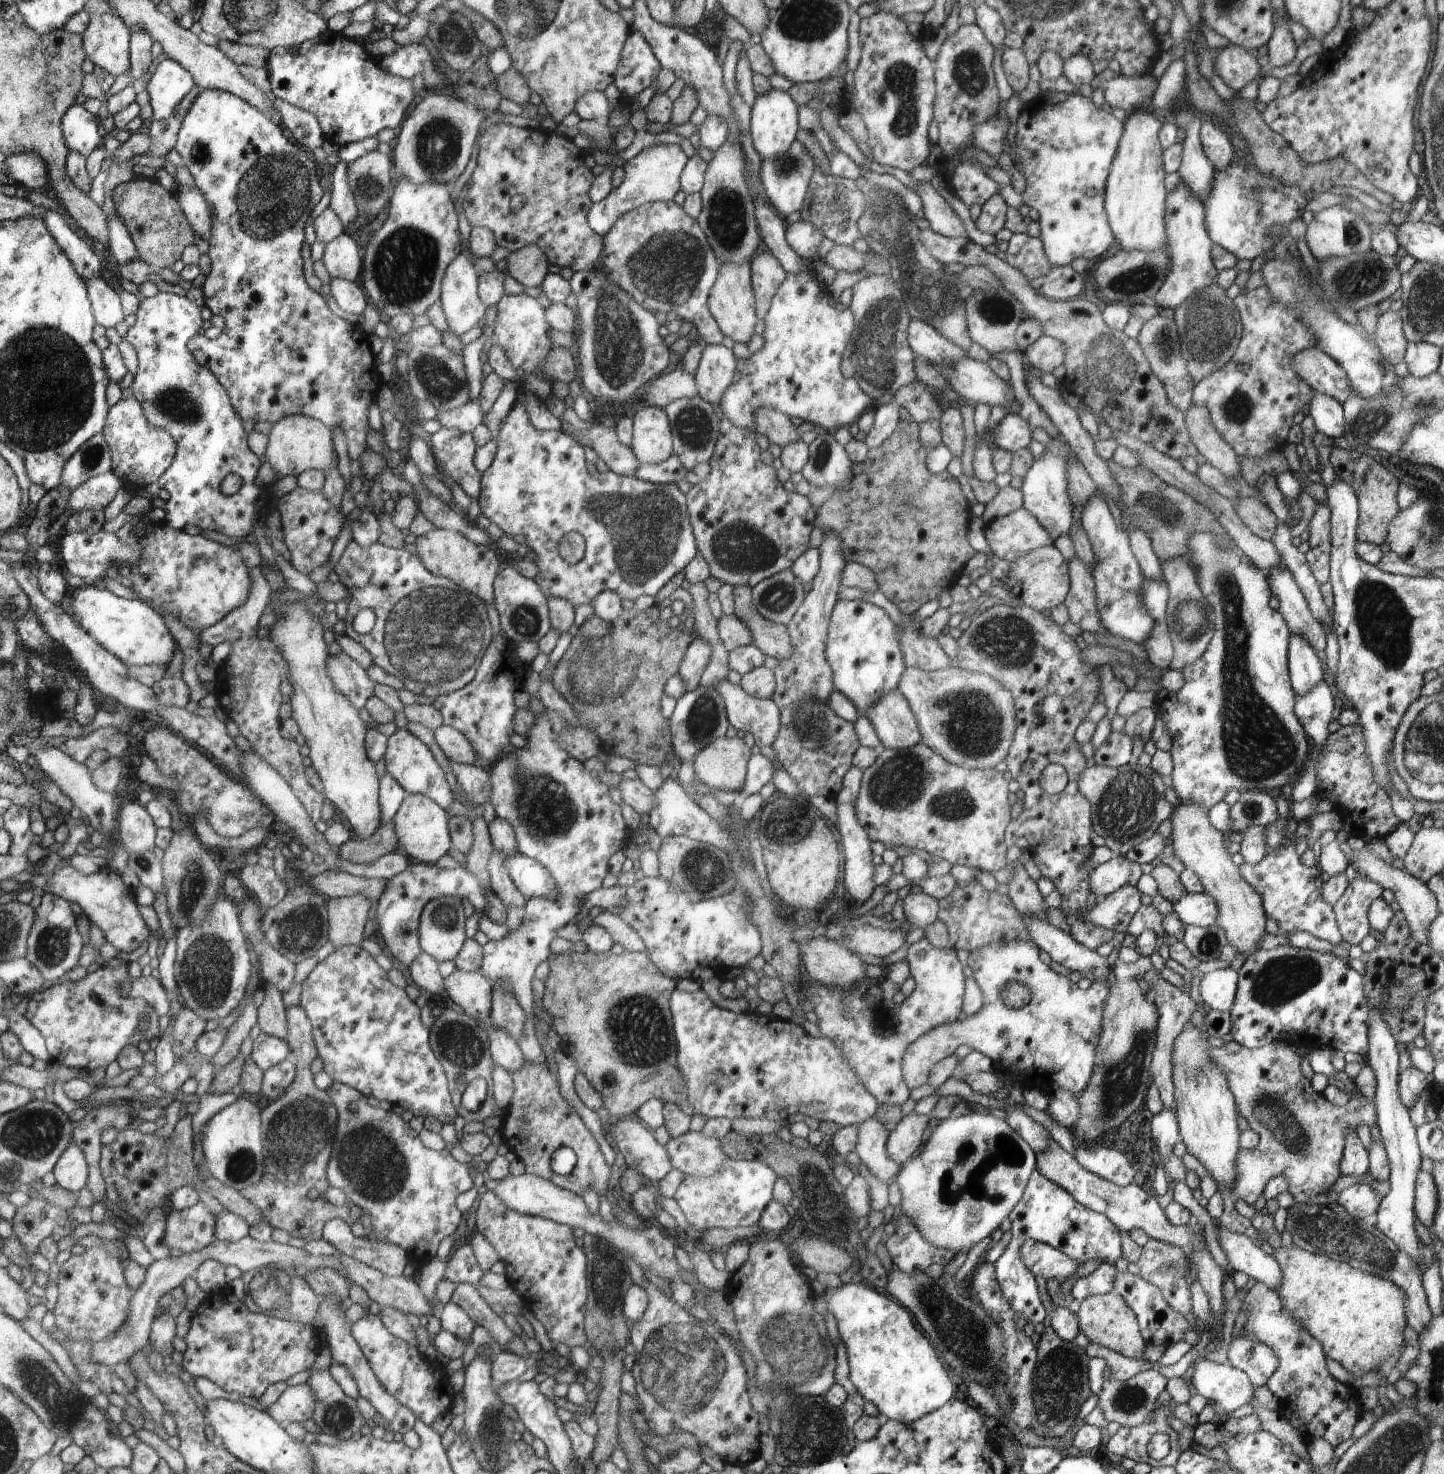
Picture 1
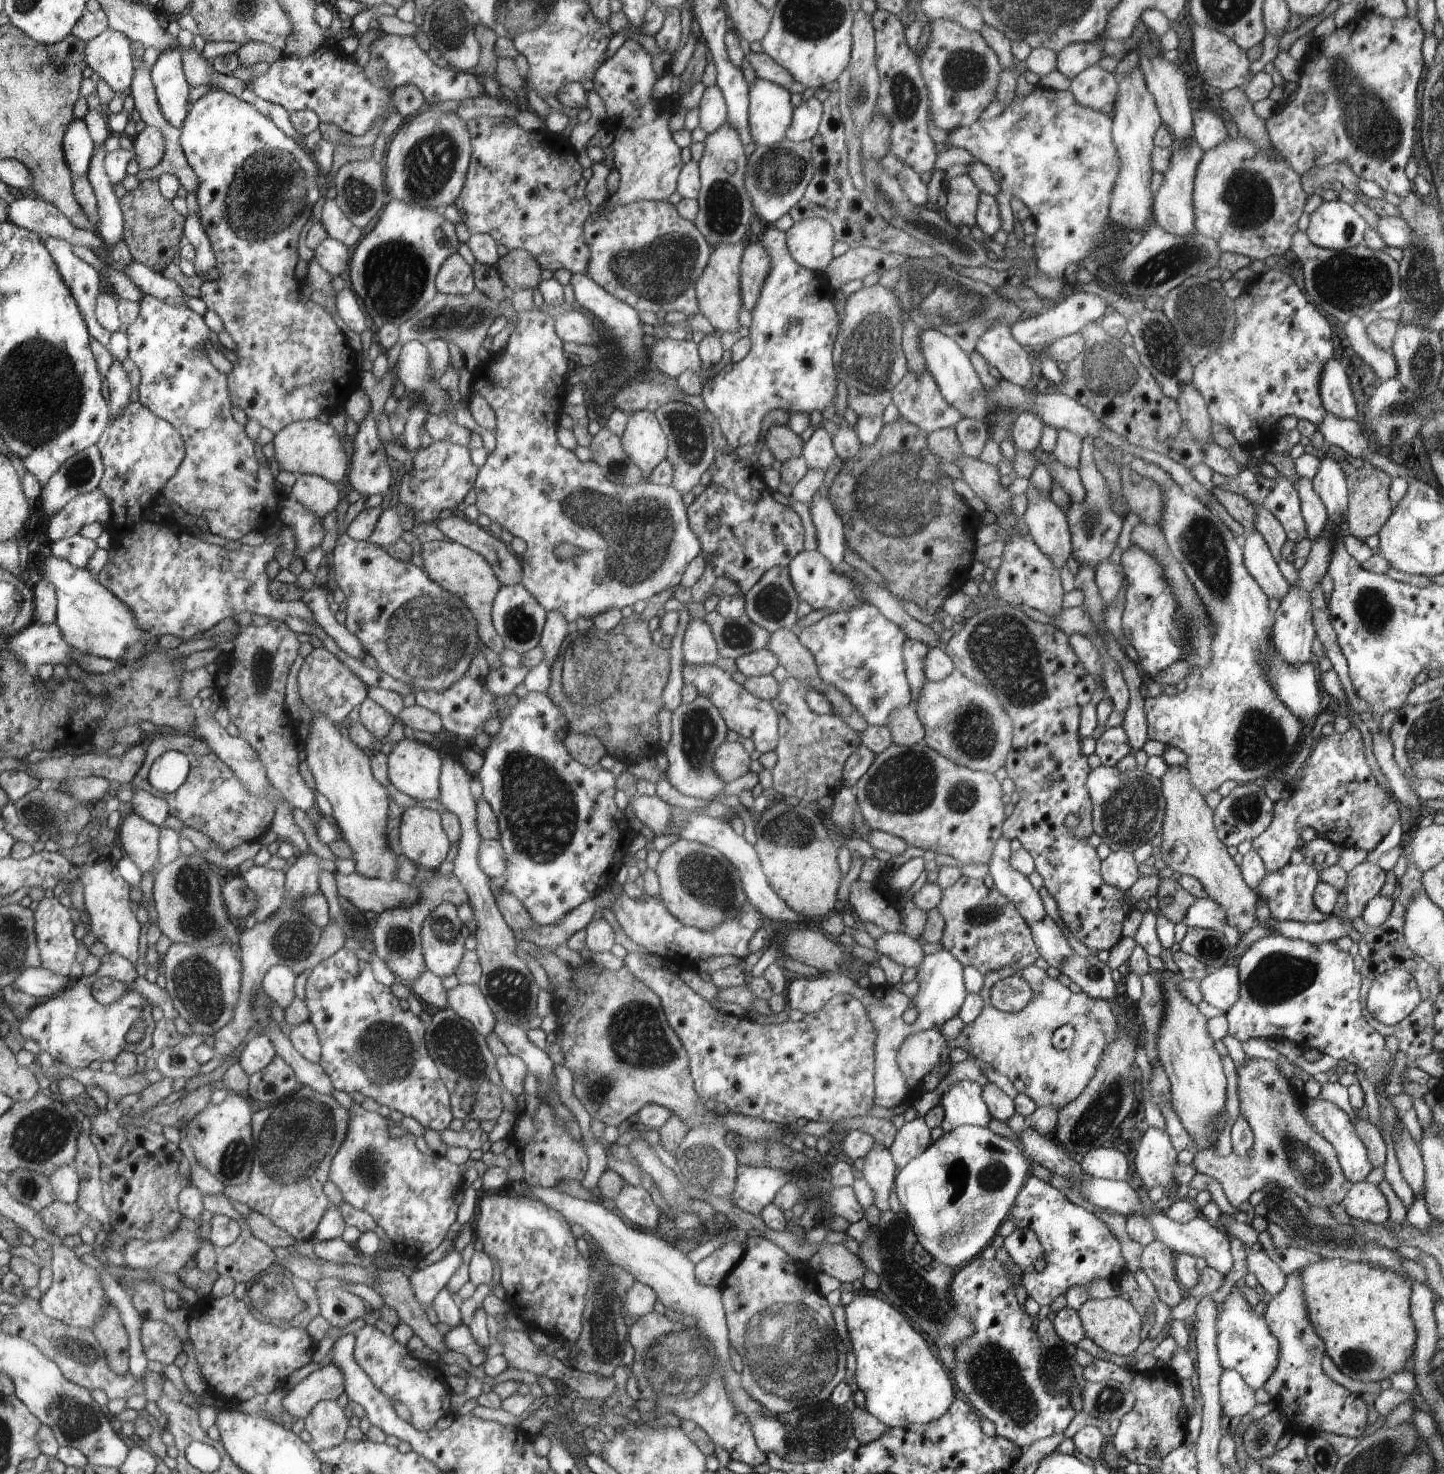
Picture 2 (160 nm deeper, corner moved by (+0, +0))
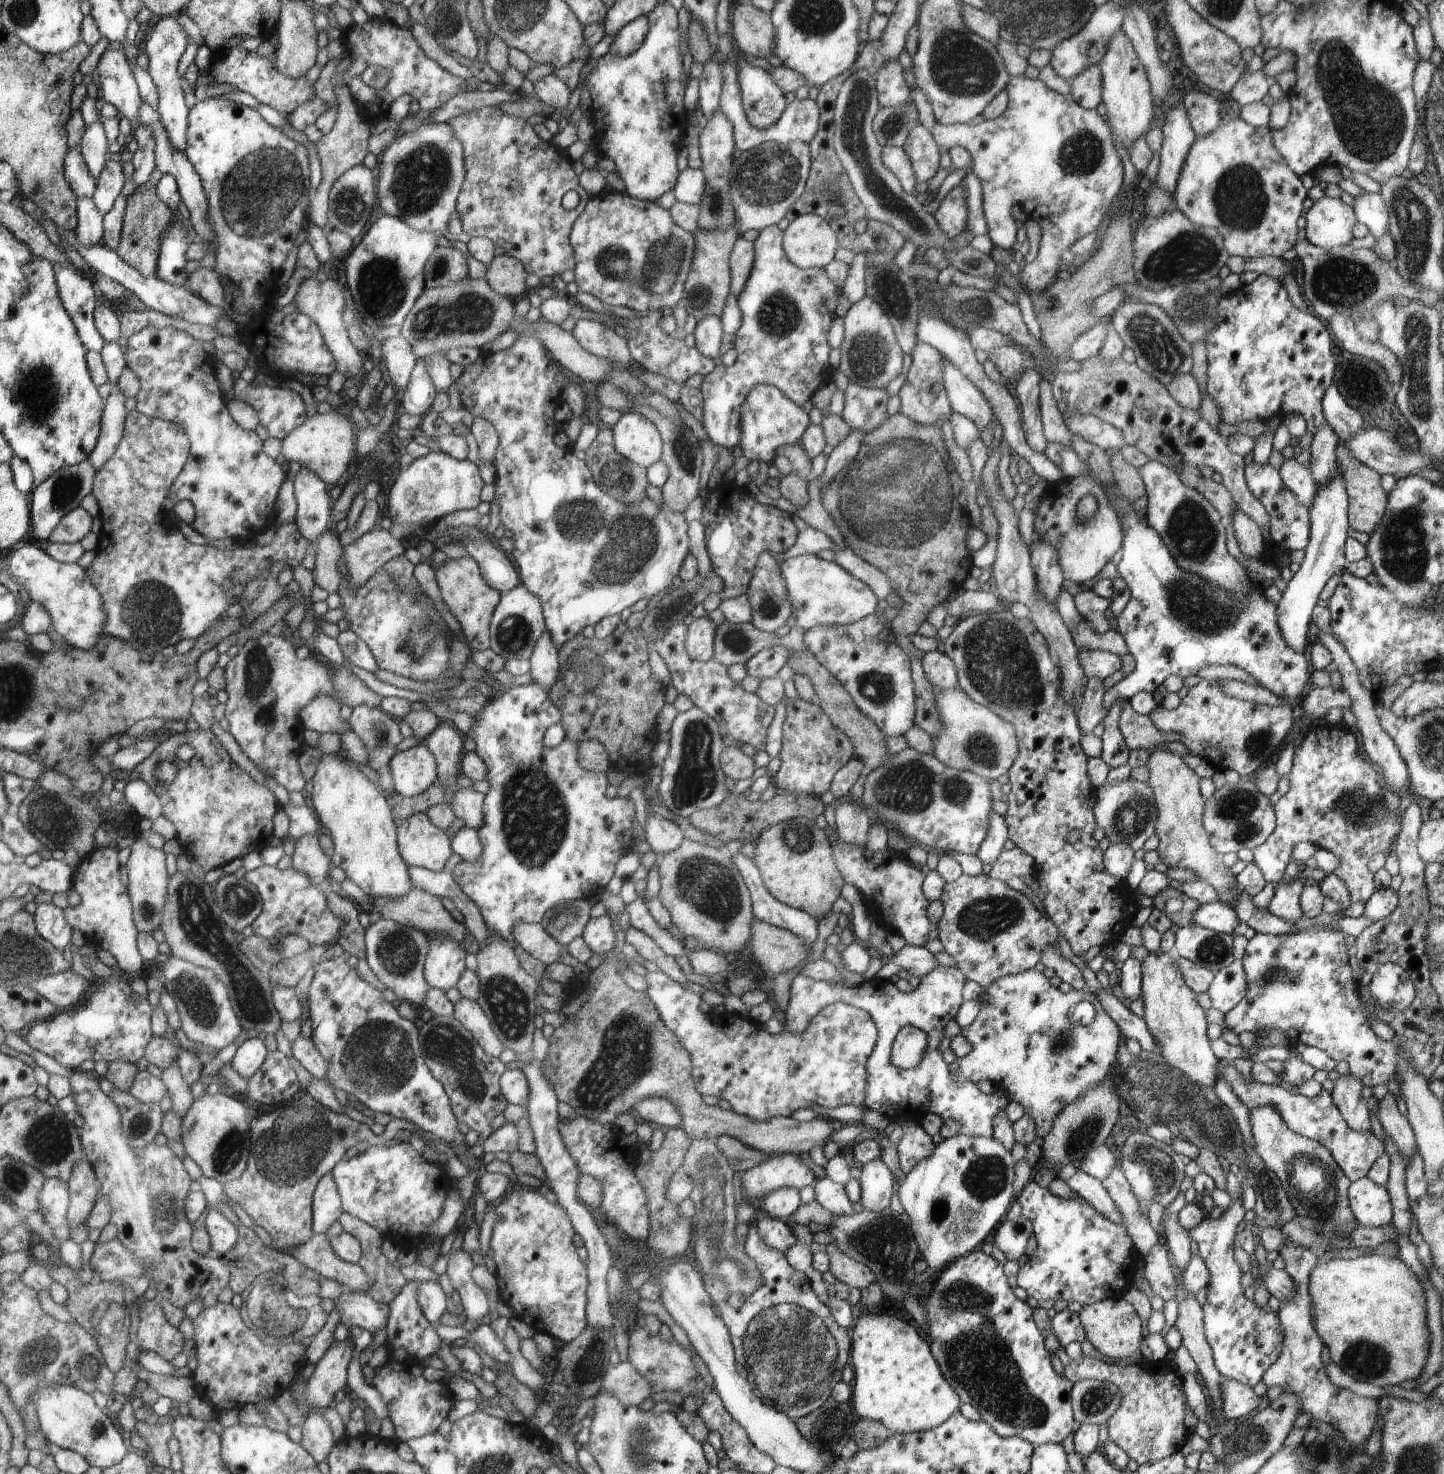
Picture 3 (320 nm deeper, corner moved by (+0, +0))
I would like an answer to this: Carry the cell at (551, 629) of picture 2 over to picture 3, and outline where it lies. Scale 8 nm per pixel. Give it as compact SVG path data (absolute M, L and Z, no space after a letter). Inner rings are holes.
M550 633L539 638L532 656L529 658L533 681L548 690L557 681L562 662L559 651L552 642Z

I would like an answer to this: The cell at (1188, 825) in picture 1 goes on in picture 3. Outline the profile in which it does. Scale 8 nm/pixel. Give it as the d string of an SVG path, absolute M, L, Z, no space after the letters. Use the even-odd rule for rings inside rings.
M1156 746L1150 750L1146 766L1149 770L1147 783L1152 789L1156 810L1155 833L1159 840L1157 851L1162 863L1168 867L1188 868L1211 884L1219 892L1219 900L1233 906L1233 896L1240 890L1236 877L1228 876L1223 854L1220 854L1209 839L1203 825L1205 798L1202 796L1198 774L1184 763L1184 760L1170 751Z

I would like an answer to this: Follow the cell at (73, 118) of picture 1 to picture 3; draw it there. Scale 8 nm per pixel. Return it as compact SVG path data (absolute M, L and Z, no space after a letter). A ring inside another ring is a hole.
M81 149L70 150L64 157L64 176L77 198L90 199L97 187L97 180L89 171Z

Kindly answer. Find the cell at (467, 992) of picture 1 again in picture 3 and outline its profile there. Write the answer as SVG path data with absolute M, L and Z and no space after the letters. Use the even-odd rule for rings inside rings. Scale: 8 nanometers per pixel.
M464 998L460 999L459 1002L454 1005L453 1016L474 1036L474 1040L483 1047L483 1051L488 1056L500 1056L500 1053L504 1050L502 1046L503 1042L493 1031L486 1013L477 1001Z

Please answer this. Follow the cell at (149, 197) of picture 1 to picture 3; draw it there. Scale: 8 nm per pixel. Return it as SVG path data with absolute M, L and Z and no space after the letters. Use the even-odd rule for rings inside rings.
M155 168L150 180L146 184L137 186L134 193L127 197L120 242L116 250L122 261L139 270L146 278L156 274L160 241L173 221L171 207L158 195L158 182L162 180L163 175Z

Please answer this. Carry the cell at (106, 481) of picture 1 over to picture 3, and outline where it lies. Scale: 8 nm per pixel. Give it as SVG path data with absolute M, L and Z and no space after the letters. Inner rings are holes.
M81 506L65 514L48 538L50 543L79 543L91 530L93 517Z

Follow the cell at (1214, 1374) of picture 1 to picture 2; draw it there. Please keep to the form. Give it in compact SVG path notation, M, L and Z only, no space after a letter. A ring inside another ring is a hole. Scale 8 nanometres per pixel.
M1225 1369L1219 1381L1222 1412L1230 1423L1241 1420L1257 1405L1255 1391L1244 1382L1242 1374L1233 1369Z

